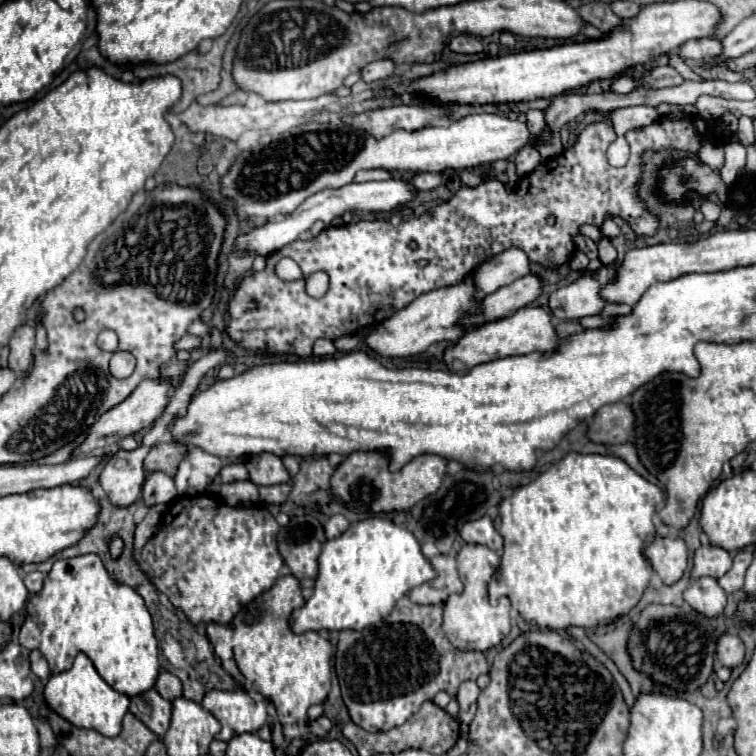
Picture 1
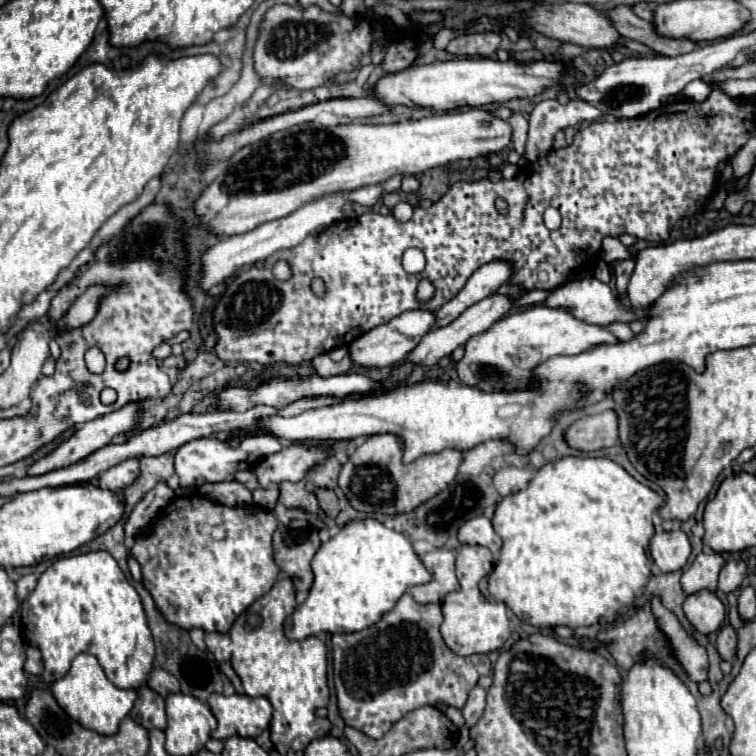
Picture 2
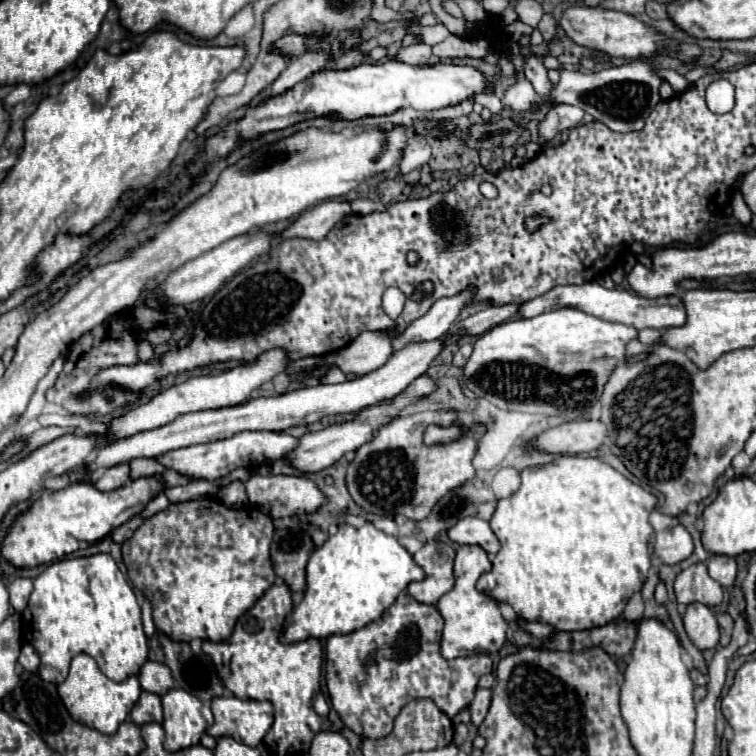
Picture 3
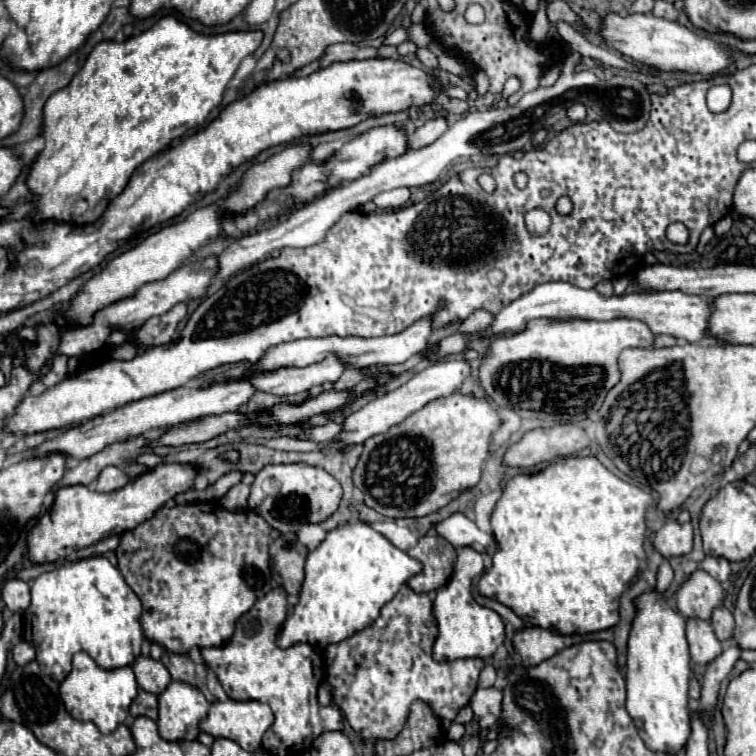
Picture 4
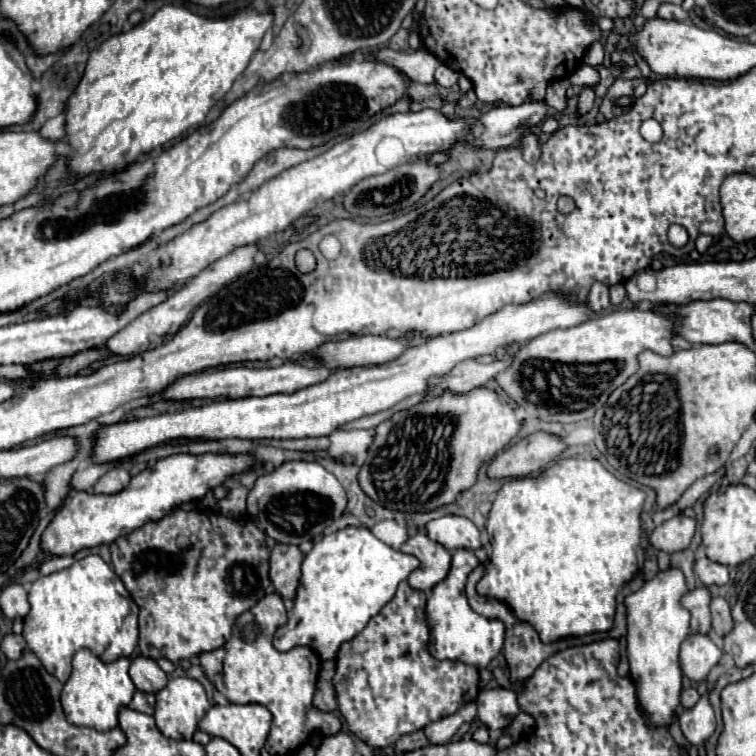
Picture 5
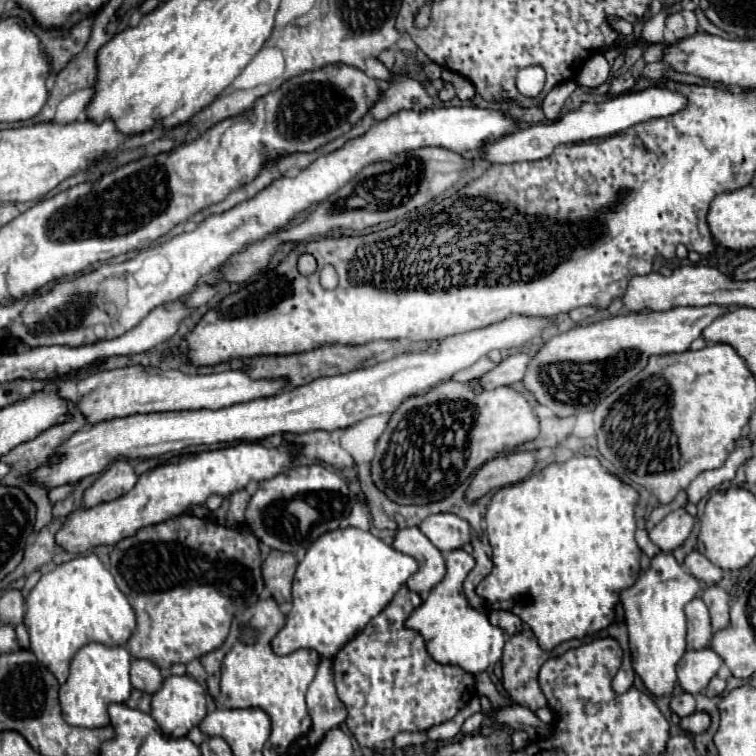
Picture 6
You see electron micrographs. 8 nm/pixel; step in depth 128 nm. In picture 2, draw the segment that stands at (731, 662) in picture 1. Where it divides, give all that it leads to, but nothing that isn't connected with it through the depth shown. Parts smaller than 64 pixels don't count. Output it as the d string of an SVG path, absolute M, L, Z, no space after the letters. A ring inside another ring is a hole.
M724 624L718 632L716 650L724 660L732 660L736 654L736 630L730 624Z

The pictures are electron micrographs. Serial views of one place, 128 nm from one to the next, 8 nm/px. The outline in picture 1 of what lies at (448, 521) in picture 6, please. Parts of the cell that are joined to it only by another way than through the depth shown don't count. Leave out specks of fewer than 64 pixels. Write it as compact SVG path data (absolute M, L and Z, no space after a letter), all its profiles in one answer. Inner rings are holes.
M482 516L480 520L472 520L472 522L464 524L464 528L460 530L460 536L464 542L482 544L494 552L502 550L502 536L494 530L490 516Z

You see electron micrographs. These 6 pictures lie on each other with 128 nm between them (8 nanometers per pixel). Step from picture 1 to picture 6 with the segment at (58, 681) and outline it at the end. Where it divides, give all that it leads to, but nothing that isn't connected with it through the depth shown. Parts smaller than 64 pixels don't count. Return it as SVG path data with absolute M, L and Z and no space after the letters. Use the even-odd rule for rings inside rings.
M86 644L78 650L70 664L70 676L66 684L60 686L60 706L62 716L72 726L84 728L100 728L106 726L108 720L108 704L126 702L132 686L128 678L130 670L130 654L124 646L106 646L106 644Z

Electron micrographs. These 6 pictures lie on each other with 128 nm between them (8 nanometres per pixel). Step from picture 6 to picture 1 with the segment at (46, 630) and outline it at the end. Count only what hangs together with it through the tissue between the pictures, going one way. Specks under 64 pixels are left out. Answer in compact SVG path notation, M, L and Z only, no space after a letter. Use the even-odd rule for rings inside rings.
M84 554L76 558L56 560L52 570L44 578L40 592L32 594L26 604L26 620L20 628L20 644L24 648L38 648L48 660L50 672L60 674L72 668L72 660L78 652L84 652L94 664L100 676L126 696L136 696L154 686L158 676L158 642L154 638L152 618L144 606L142 596L110 576L98 554Z

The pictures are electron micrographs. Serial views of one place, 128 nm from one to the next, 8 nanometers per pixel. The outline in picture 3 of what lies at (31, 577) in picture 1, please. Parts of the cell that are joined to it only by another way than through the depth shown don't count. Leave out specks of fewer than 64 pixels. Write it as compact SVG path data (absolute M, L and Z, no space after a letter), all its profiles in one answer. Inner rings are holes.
M16 578L10 586L8 586L8 594L10 594L10 604L16 612L22 612L28 604L28 598L32 594L32 580L30 578Z

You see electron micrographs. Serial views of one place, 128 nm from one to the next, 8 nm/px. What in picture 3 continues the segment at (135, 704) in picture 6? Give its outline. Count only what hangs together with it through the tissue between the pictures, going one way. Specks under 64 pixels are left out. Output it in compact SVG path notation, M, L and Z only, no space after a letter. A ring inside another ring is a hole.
M142 690L140 700L136 702L136 706L132 708L130 718L134 720L134 724L142 726L146 722L162 722L162 706L160 706L160 696Z

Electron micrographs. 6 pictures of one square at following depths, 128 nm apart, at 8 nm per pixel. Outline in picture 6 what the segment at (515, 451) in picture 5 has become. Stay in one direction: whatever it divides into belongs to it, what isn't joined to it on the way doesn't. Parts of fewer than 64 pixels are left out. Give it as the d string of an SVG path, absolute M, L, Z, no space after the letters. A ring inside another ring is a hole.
M512 452L484 464L466 490L466 500L476 502L494 488L504 488L524 480L534 468L534 452Z

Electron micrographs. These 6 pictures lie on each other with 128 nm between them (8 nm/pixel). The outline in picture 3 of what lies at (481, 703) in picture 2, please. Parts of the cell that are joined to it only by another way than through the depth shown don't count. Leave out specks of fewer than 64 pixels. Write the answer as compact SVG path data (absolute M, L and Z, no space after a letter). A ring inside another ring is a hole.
M478 688L476 690L476 696L470 704L470 714L472 714L472 724L474 726L480 726L484 716L488 714L488 708L490 708L490 702L492 702L492 690L484 690L484 688Z

